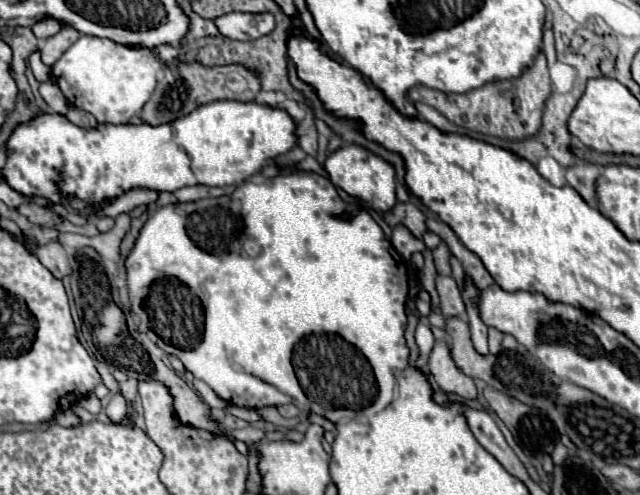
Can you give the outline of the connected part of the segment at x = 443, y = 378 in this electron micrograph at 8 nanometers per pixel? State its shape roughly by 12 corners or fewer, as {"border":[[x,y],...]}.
{"border":[[435,343],[429,373],[441,391],[477,399],[473,379],[455,367],[447,343]]}

